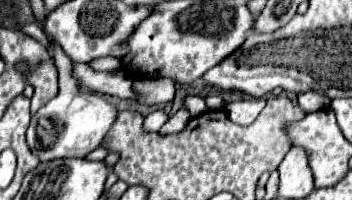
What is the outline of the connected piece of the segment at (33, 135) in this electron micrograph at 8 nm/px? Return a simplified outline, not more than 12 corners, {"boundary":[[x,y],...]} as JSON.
{"boundary":[[53,38],[59,92],[33,114],[27,144],[41,162],[87,156],[117,108],[81,92]]}

